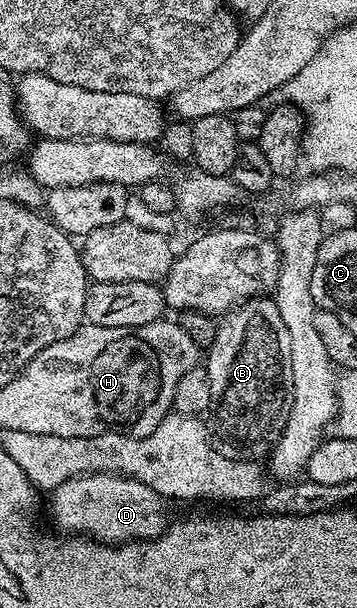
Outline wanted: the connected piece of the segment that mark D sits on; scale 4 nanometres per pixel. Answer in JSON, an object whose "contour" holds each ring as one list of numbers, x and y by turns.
{"contour":[[90,472,87,476,78,476,72,480,61,482,61,486,57,486,51,493,51,520,56,524,58,531,63,534,86,534,88,537,94,538,101,544,126,544,137,540,155,540,161,533,167,529,169,517,167,517,168,501,164,497,157,494,157,490,153,490,149,486,145,486,145,482,137,482,132,476,116,476,113,472]]}

